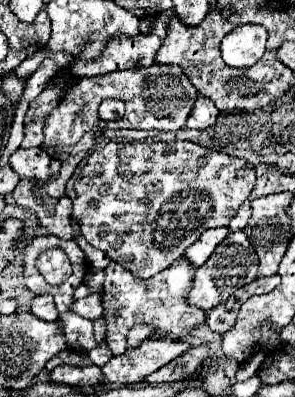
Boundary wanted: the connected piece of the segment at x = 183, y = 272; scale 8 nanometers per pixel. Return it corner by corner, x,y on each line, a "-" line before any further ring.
180,257
174,261
168,269
160,271
158,275
150,279
138,279
124,271
122,265
110,263
106,269
104,289
102,289
102,307
104,307
104,319
106,319
106,345
114,355
122,355
126,349
126,337
128,331
134,325
148,323
154,329
156,339
184,339
192,329
206,323
206,313
198,307
192,307
186,301
186,295
194,281
194,265

